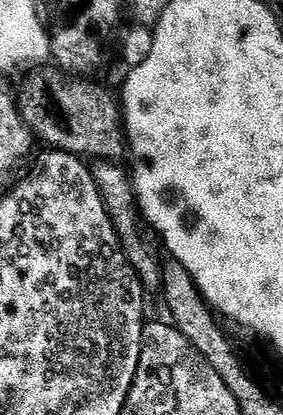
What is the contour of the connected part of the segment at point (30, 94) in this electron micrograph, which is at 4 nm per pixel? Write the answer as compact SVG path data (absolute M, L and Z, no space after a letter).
M34 66L29 70L23 71L26 72L22 76L22 81L18 84L18 92L16 88L16 103L18 105L18 113L22 116L23 125L27 129L30 128L35 132L36 135L39 136L40 139L43 140L43 145L49 146L51 149L60 151L60 152L70 152L72 155L77 156L79 158L97 158L99 160L109 160L109 161L117 161L120 157L118 156L126 156L128 152L128 141L124 135L124 117L120 111L119 101L116 99L115 93L114 96L109 92L106 88L101 88L98 84L93 84L93 79L83 78L78 74L71 74L68 72L63 72L61 68L57 66Z

